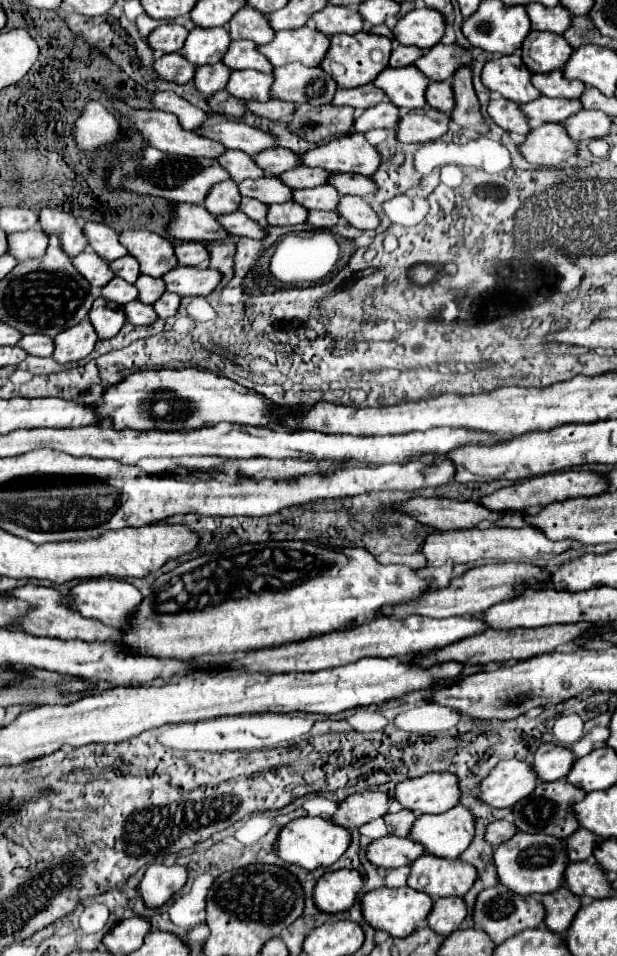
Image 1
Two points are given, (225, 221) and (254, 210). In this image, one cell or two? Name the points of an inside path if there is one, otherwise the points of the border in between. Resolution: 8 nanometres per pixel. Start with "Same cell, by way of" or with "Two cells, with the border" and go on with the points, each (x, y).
Two cells, with the border (238, 210), (241, 211), (241, 213), (245, 213), (245, 216), (247, 216), (251, 221), (255, 221), (255, 223), (265, 225)

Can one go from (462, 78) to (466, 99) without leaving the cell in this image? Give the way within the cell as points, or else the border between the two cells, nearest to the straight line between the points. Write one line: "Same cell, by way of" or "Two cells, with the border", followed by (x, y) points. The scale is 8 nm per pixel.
Same cell, by way of (468, 88)

